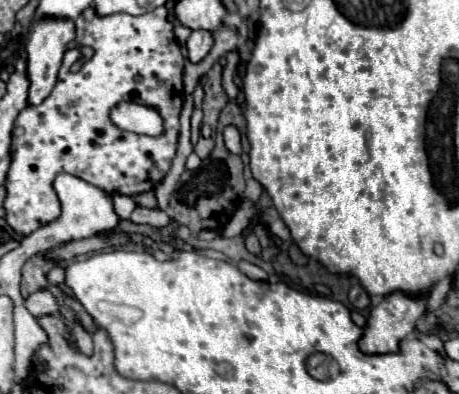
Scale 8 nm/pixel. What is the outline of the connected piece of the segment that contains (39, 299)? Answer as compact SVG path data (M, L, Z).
M38 290L28 296L26 308L32 316L44 316L44 314L58 314L58 302L48 290Z

